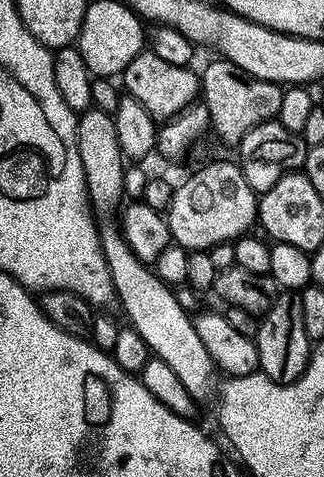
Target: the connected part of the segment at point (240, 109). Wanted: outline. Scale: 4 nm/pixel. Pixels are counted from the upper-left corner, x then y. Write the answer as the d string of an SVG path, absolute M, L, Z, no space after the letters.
M217 57L214 63L207 64L205 72L202 70L199 78L201 80L201 95L209 110L212 134L217 134L225 143L240 144L241 139L247 137L247 133L251 133L251 129L255 129L255 125L263 125L269 119L276 119L279 113L279 104L283 102L282 84L251 77L240 71L230 59L224 57Z

